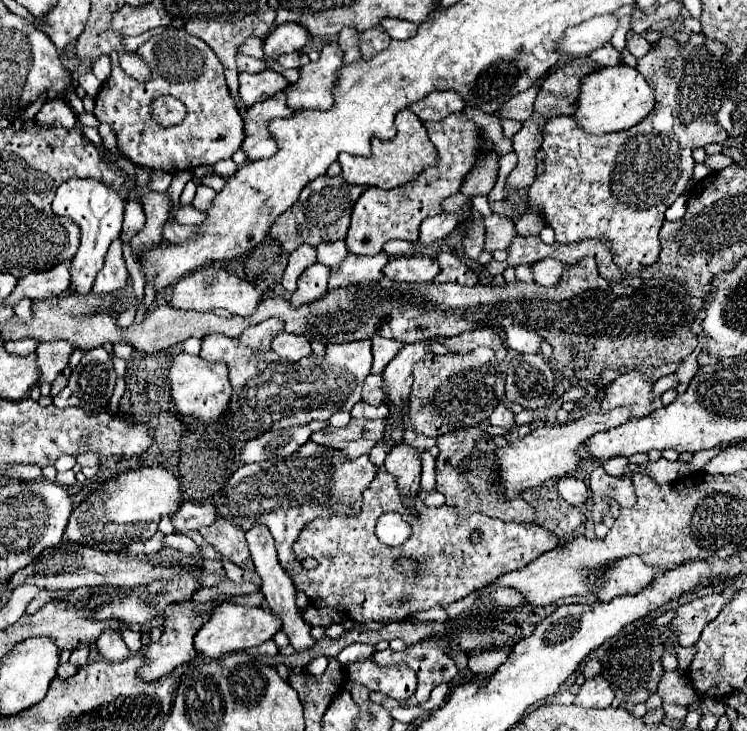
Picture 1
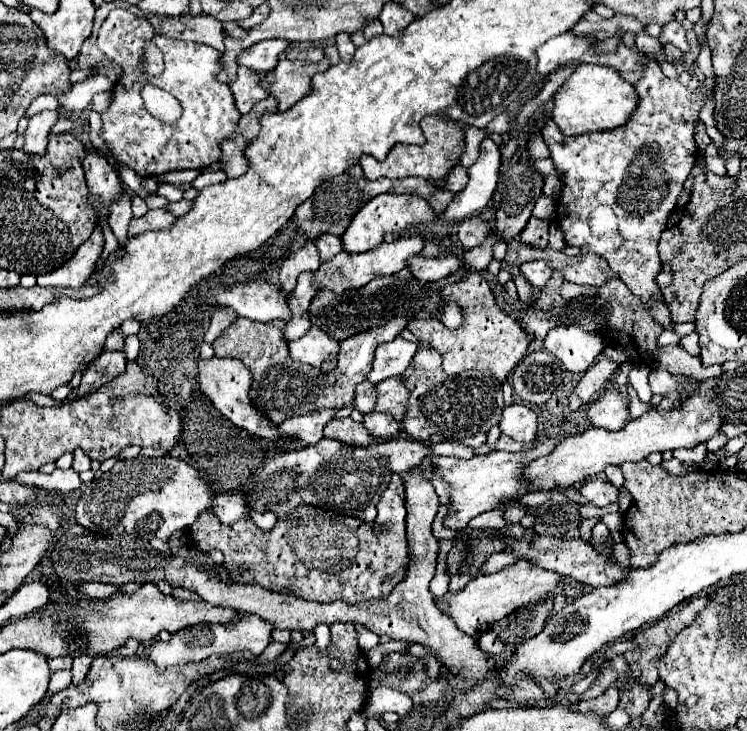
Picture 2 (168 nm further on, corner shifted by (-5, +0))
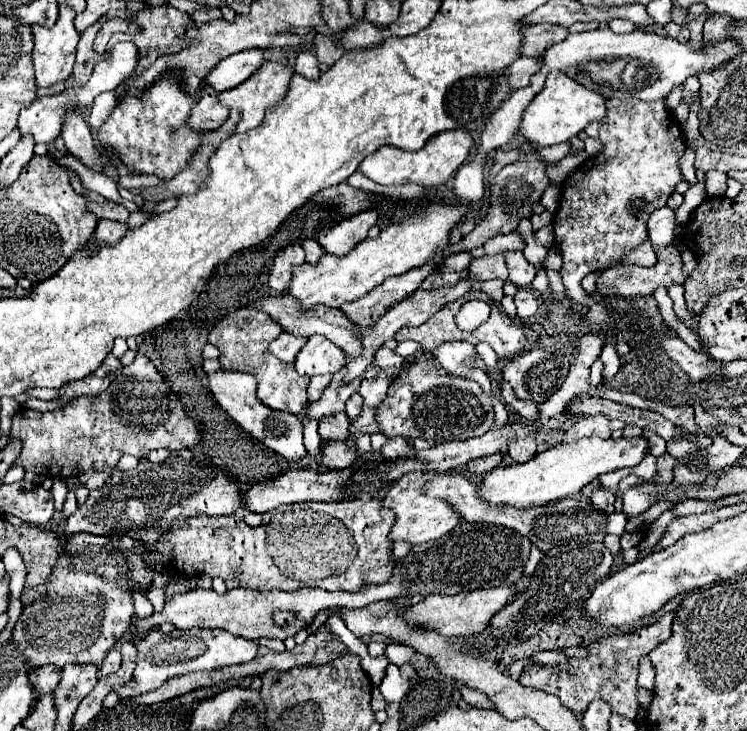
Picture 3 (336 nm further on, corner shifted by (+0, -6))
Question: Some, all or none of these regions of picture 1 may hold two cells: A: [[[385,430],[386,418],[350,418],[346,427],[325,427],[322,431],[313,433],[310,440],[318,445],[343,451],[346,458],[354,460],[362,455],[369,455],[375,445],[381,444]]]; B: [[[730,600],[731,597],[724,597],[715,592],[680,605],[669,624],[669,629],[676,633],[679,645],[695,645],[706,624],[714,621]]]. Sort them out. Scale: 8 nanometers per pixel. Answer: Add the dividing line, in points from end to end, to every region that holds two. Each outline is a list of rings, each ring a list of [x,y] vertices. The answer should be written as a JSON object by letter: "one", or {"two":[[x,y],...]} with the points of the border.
{"A":"one","B":"one"}

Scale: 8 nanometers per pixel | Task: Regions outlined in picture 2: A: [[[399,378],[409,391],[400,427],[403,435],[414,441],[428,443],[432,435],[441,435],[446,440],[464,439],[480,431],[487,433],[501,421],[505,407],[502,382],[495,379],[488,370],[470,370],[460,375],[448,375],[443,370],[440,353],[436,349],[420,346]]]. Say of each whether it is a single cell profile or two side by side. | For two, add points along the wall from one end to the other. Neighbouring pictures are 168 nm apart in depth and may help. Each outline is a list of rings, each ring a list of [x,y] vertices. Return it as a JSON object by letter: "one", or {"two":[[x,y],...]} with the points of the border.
{"A":"one"}

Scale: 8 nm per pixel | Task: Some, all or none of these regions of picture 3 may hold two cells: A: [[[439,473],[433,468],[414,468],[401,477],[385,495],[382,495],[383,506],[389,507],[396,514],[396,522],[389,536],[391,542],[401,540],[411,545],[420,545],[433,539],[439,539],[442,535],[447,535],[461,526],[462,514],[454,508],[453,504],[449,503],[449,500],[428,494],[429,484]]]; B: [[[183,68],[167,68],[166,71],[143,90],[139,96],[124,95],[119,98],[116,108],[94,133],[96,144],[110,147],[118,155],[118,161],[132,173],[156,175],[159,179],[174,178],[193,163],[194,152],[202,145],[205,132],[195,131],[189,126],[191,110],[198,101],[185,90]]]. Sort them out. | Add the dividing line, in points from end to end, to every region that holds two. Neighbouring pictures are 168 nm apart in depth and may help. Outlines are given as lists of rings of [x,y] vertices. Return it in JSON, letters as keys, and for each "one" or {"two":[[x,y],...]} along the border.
{"A":"one","B":"one"}

